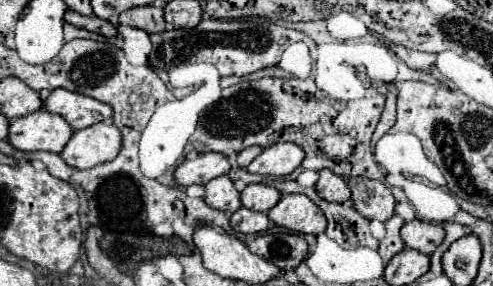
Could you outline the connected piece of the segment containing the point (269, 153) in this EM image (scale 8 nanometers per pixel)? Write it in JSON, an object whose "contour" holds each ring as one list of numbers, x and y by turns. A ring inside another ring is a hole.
{"contour":[[276,143,266,147,248,167,250,173,260,175,288,175,292,173,302,161,306,153,296,143]]}

